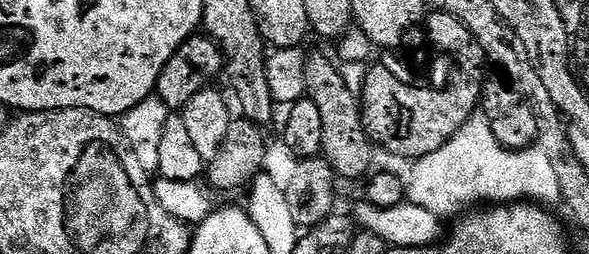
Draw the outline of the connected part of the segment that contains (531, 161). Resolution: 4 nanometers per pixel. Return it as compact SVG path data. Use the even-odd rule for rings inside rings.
M483 111L473 113L472 118L464 124L451 139L438 151L430 151L430 155L417 157L411 162L412 170L406 174L406 199L426 211L434 211L442 219L455 218L463 214L475 201L480 203L520 203L527 199L532 203L548 203L544 201L560 201L560 188L554 166L546 151L538 147L531 149L508 149L490 131L490 119L486 119Z

